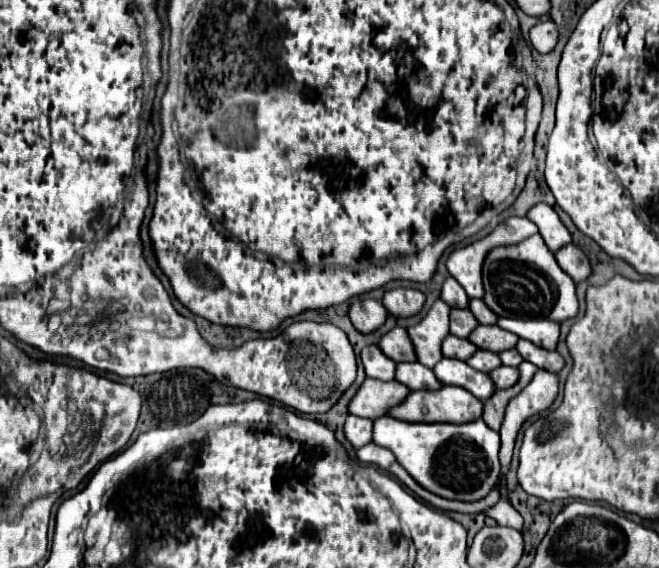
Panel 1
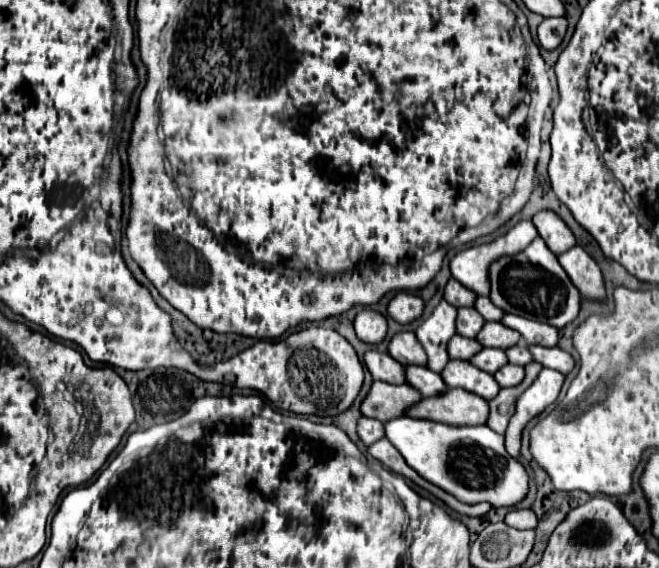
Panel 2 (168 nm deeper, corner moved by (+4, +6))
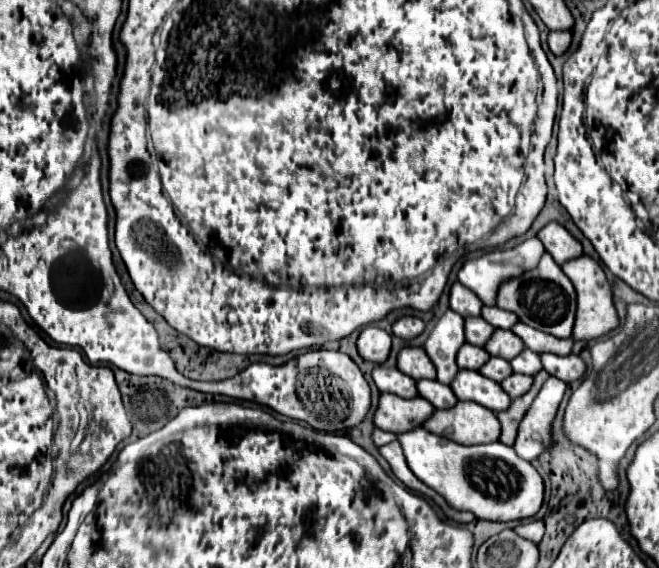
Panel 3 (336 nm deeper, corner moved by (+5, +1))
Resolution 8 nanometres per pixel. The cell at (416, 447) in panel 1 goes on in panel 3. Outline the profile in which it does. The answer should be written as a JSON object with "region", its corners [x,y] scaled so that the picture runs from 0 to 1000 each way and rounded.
{"region":[[[643,754],[604,764],[622,827],[662,863],[686,894],[716,901],[725,915],[777,919],[810,908],[825,880],[825,845],[816,827],[789,806],[780,789],[747,778],[701,785]]]}

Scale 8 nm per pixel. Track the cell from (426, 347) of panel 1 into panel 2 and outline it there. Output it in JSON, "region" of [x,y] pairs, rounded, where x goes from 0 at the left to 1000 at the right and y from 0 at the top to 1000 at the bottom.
{"region":[[[669,530],[630,583],[648,621],[648,646],[660,657],[669,657],[672,643],[681,636],[678,600],[690,590],[690,558],[693,544],[678,530]]]}

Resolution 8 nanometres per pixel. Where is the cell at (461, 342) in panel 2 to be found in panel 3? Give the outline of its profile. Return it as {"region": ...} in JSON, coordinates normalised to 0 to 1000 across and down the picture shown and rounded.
{"region":[[[704,606],[695,620],[695,644],[707,651],[728,651],[744,634],[744,623],[719,606]]]}

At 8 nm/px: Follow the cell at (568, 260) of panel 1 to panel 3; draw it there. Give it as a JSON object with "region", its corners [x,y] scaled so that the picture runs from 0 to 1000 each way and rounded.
{"region":[[[886,447],[874,458],[862,458],[853,468],[853,475],[868,493],[874,518],[877,518],[877,546],[874,546],[874,570],[871,570],[868,595],[871,599],[901,599],[901,595],[910,595],[910,592],[923,588],[926,581],[932,581],[941,570],[941,560],[938,560],[935,542],[932,542],[929,507],[917,486],[914,468]]]}

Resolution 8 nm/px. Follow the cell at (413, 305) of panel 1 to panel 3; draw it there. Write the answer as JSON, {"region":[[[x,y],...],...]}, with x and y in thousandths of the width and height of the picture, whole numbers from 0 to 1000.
{"region":[[[613,556],[607,560],[598,574],[595,574],[595,585],[604,592],[604,595],[613,595],[613,599],[625,599],[631,592],[637,592],[643,585],[643,567],[637,560],[628,560],[628,556]]]}

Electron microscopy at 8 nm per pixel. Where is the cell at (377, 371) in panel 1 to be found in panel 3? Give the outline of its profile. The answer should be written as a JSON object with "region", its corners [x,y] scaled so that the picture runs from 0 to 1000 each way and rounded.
{"region":[[[574,644],[574,648],[568,648],[564,665],[568,665],[571,680],[577,683],[577,690],[592,690],[607,701],[631,701],[634,697],[631,673],[601,648]]]}

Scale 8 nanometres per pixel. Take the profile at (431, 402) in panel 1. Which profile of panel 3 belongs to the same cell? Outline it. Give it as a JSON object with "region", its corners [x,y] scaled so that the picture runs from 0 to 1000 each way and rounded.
{"region":[[[695,708],[683,722],[662,722],[643,754],[695,782],[741,782],[759,771],[753,729],[722,708]]]}

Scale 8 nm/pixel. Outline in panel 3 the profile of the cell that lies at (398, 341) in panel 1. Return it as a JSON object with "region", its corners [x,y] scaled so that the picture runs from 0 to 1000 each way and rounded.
{"region":[[[628,609],[613,613],[604,623],[604,651],[628,669],[640,669],[640,665],[659,669],[662,665],[662,648],[656,634],[649,630],[649,623],[643,620],[643,613],[628,613]]]}

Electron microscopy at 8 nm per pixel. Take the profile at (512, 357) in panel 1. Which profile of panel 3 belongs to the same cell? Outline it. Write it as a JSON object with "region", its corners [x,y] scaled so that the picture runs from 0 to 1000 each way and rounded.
{"region":[[[798,613],[792,623],[786,623],[774,641],[777,641],[780,655],[786,655],[786,658],[801,658],[801,662],[810,662],[813,655],[822,651],[819,623],[813,623],[813,620],[801,616],[801,613]]]}

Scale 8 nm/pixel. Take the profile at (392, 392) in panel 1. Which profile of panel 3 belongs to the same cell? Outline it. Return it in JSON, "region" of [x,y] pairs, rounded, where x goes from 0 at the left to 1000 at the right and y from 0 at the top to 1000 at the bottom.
{"region":[[[580,694],[574,708],[574,722],[568,732],[568,746],[577,757],[610,764],[628,757],[643,746],[659,729],[659,715],[643,701],[613,704],[601,694]]]}

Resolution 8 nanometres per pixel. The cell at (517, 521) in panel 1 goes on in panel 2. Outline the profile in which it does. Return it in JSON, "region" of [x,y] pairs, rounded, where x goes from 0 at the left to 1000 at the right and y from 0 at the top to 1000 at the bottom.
{"region":[[[778,896],[766,907],[766,921],[781,931],[812,931],[815,910],[806,896]]]}

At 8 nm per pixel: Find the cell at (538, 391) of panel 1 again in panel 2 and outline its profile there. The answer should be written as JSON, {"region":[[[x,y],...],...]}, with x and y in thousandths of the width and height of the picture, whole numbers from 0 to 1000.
{"region":[[[821,650],[809,678],[785,702],[785,720],[766,759],[766,790],[775,805],[788,805],[794,752],[845,702],[851,678],[854,678],[851,657],[839,650]]]}

